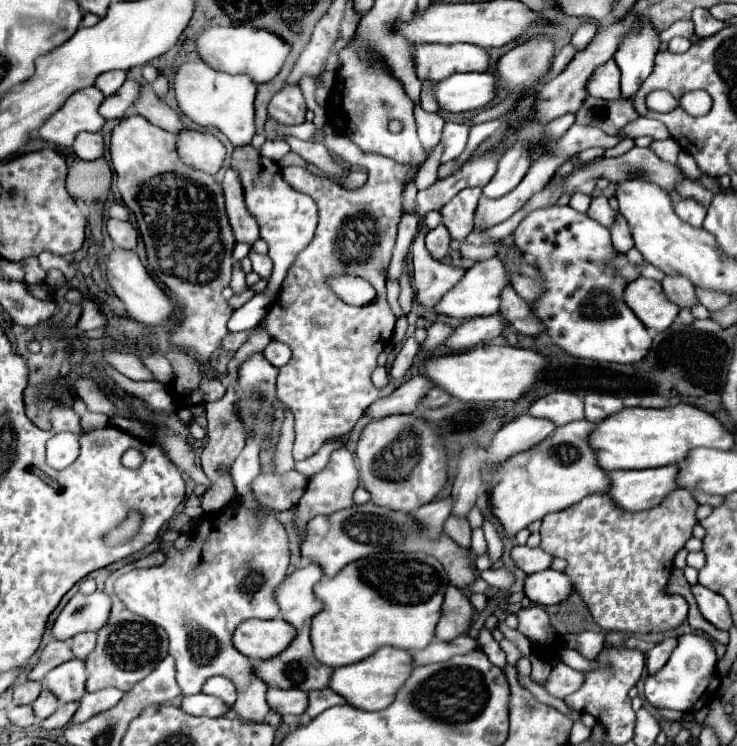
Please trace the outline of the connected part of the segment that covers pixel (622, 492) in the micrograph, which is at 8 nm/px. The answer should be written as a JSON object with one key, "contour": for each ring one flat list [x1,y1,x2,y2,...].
{"contour":[[675,465,641,471,609,471,607,495,625,511,643,511,663,501,665,493,677,489,675,475]]}

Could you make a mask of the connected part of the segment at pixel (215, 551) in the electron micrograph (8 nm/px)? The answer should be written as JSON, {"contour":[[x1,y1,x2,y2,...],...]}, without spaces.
{"contour":[[259,437,247,439,245,449,237,457,237,461,231,465,231,475,237,487,237,501,225,505,217,515,205,513,201,527,195,529,195,535,189,539,185,549,169,547,165,553,165,563,151,569,133,569,125,575,121,575,115,581,115,593,117,597,127,605,129,611,145,617,147,621,161,625,167,631,169,637,169,655,175,659,177,667,177,683,183,693,199,693,203,683,213,677,221,675,235,683,237,687,237,701,233,705,233,711,239,719,247,723,263,723,265,715,269,713,269,705,265,701,267,685,263,681,257,681,253,677,251,663,245,655,237,653,231,643,231,635,235,627,245,619,277,619,279,609,273,601,275,587,283,581,287,567,289,567,289,537,285,533,285,527,279,523,275,513,267,513,265,517,259,517,261,503,257,501,251,483,261,473,259,467]]}

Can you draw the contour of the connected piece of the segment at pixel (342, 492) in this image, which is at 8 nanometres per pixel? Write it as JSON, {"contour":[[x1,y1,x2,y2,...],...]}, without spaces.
{"contour":[[335,449,331,453,331,461,327,463,327,467,323,471,319,471,317,475,313,475,309,479,307,491,301,497,301,501,297,503,297,513,295,513,295,525,297,525,297,535,303,537,305,535,305,523,309,519,313,519,315,515,329,515,341,509,347,509,349,505,353,505,353,491,359,485,359,475,353,463,353,453,349,449]]}

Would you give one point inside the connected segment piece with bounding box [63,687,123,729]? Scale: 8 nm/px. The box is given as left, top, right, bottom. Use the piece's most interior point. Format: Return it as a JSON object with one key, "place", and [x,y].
{"place":[93,703]}

